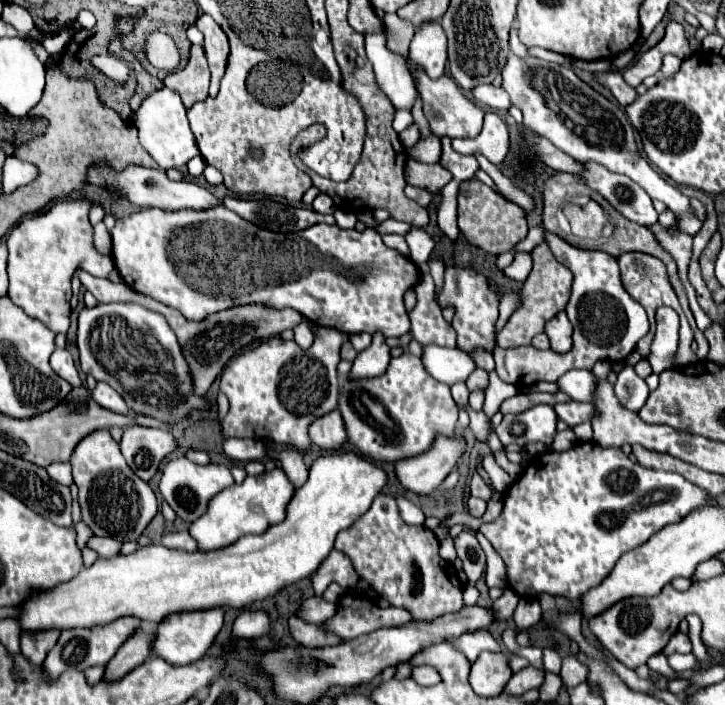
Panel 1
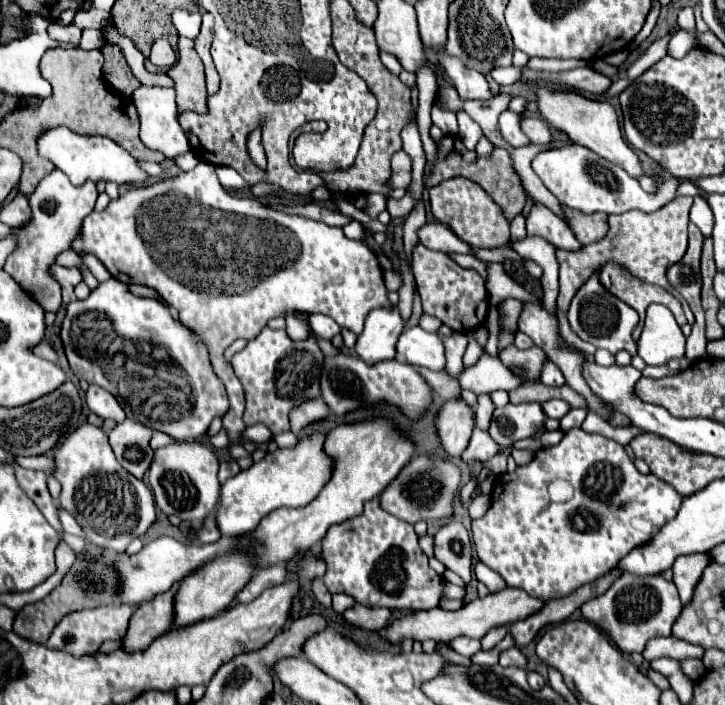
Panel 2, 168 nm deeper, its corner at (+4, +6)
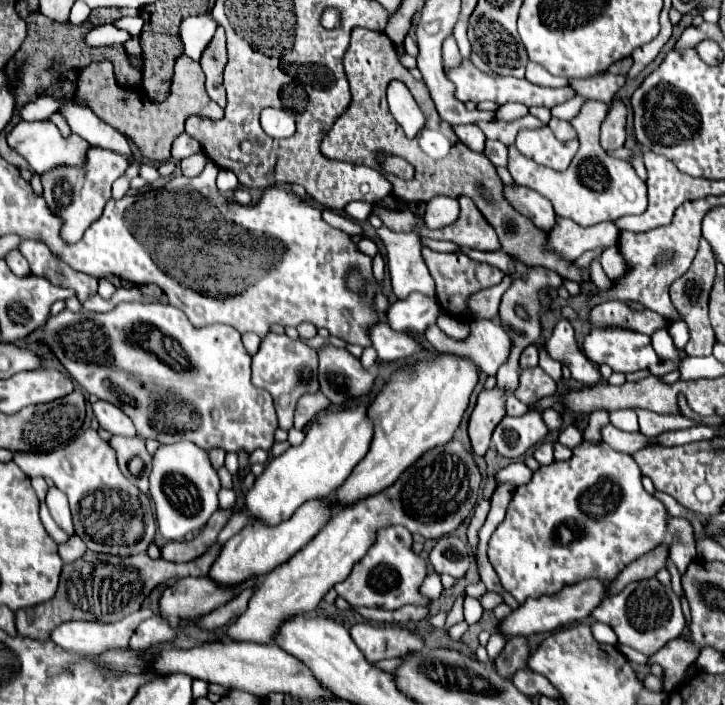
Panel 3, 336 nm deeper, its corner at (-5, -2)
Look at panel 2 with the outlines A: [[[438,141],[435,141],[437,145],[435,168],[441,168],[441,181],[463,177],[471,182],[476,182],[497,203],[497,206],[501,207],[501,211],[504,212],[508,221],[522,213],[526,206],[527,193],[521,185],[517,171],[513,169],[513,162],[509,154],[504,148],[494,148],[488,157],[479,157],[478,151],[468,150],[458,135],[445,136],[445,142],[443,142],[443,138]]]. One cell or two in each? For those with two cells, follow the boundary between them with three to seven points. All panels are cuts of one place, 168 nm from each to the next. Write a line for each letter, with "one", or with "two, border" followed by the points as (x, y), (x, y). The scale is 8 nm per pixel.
A: one

